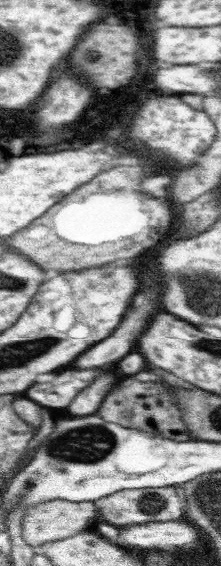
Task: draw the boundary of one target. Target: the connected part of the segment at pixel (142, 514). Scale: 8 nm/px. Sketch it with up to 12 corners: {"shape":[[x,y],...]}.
{"shape":[[175,487],[122,490],[93,504],[119,526],[183,516]]}

